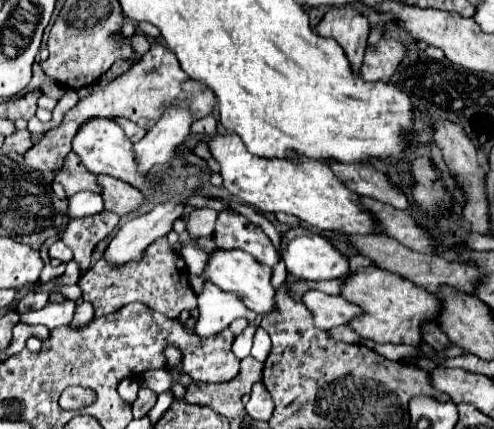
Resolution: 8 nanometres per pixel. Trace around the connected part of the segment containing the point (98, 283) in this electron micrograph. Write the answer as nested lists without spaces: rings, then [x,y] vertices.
[[[166,237],[154,241],[154,245],[148,247],[144,259],[136,265],[124,265],[124,269],[108,269],[108,265],[104,265],[102,259],[96,261],[96,265],[92,265],[88,271],[82,273],[78,285],[82,289],[82,299],[92,303],[94,315],[108,315],[128,303],[140,301],[152,311],[176,319],[182,311],[192,311],[198,301],[196,293],[188,285],[186,263],[182,257],[176,257],[168,249]]]

